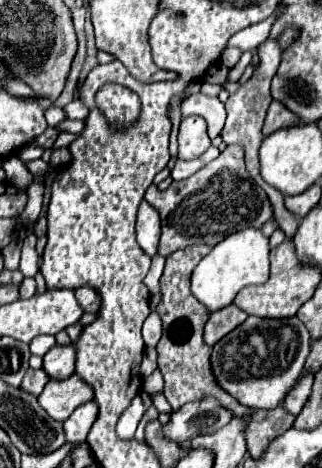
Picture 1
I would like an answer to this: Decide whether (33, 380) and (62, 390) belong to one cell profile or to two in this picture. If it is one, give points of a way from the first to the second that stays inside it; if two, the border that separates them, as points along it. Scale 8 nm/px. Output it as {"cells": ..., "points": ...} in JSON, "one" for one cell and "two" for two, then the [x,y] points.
{"cells":"two","points":[[37,396],[40,395],[40,393],[42,393],[44,387],[48,384],[49,380]]}

